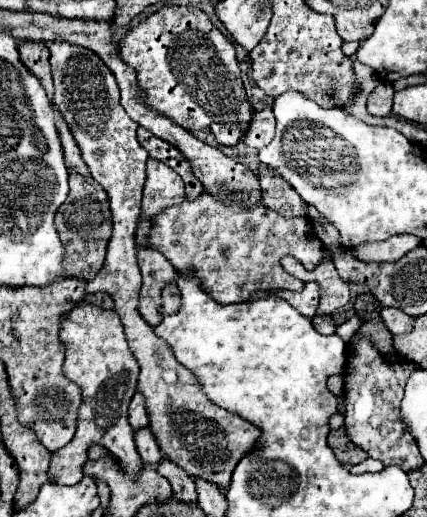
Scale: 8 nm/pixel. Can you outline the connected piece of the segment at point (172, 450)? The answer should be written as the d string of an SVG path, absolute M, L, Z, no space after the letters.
M48 41L50 65L54 75L54 105L64 115L70 131L74 133L82 157L92 171L92 177L104 187L110 201L114 219L112 239L108 243L108 255L98 275L86 283L88 293L106 291L114 299L114 309L124 325L126 341L132 355L140 365L138 391L146 397L146 411L150 417L150 431L162 451L162 455L184 469L194 479L206 479L218 489L228 489L232 471L244 453L258 439L258 427L242 421L242 417L228 413L214 405L198 389L192 373L182 367L170 353L166 341L154 335L152 327L138 313L138 295L142 287L142 275L138 265L138 245L134 231L140 215L140 199L144 185L144 167L148 153L136 139L138 123L132 121L120 105L120 91L112 71L90 49L66 43Z

